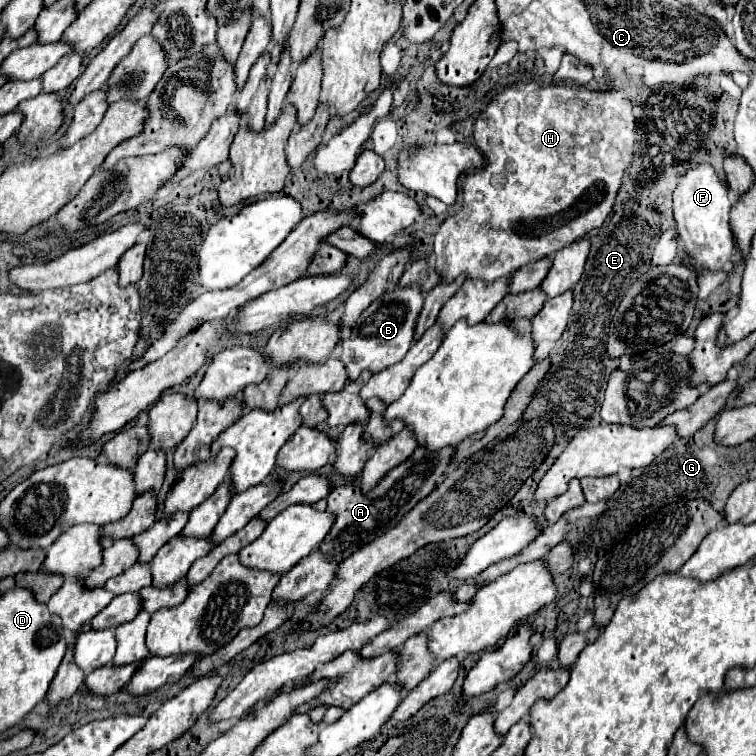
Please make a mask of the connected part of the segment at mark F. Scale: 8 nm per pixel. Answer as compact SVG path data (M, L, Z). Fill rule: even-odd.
M694 164L688 172L680 176L680 182L674 190L674 220L678 226L678 234L684 240L688 256L708 268L710 272L728 274L734 266L734 236L728 224L730 212L728 186L716 174L710 164Z

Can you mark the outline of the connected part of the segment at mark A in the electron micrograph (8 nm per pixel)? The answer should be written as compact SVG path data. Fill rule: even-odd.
M416 448L410 460L404 460L402 464L392 468L370 492L362 492L360 486L356 484L334 488L332 494L326 498L326 502L328 502L328 512L336 514L336 520L328 536L322 540L320 552L330 554L330 558L336 564L340 564L352 552L372 542L374 538L382 536L444 480L450 460L454 458L454 452L456 448L442 448L442 452L422 452L422 448Z

